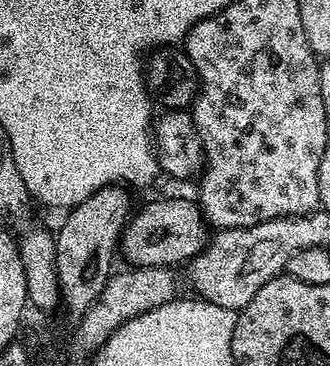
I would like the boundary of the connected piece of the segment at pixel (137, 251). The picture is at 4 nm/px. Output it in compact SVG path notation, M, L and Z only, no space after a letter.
M170 196L167 200L154 200L144 205L126 221L122 229L120 256L126 259L127 265L136 268L174 268L199 256L206 248L207 239L206 217L197 203L193 199Z

